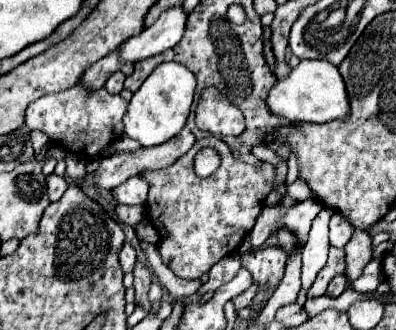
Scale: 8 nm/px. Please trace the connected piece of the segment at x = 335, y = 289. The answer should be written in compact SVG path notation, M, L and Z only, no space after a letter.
M336 275L336 277L330 281L330 285L328 285L328 289L326 289L326 295L336 299L336 297L344 291L344 287L346 287L346 277L344 277L344 275Z

